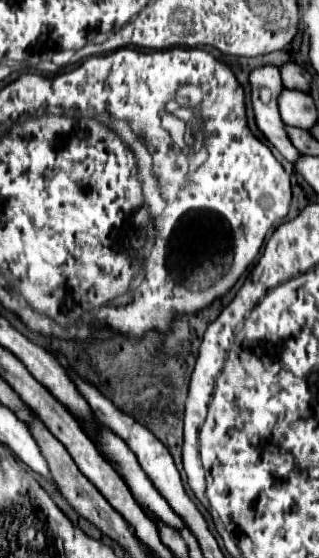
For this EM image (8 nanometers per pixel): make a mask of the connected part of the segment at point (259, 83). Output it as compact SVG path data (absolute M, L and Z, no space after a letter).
M265 65L265 67L253 69L249 81L251 81L253 111L255 111L257 127L263 131L267 141L287 161L295 163L301 157L301 153L293 147L293 143L291 143L291 139L289 139L289 135L285 131L285 123L279 117L279 109L277 109L279 89L285 89L279 69L273 67L273 65Z

